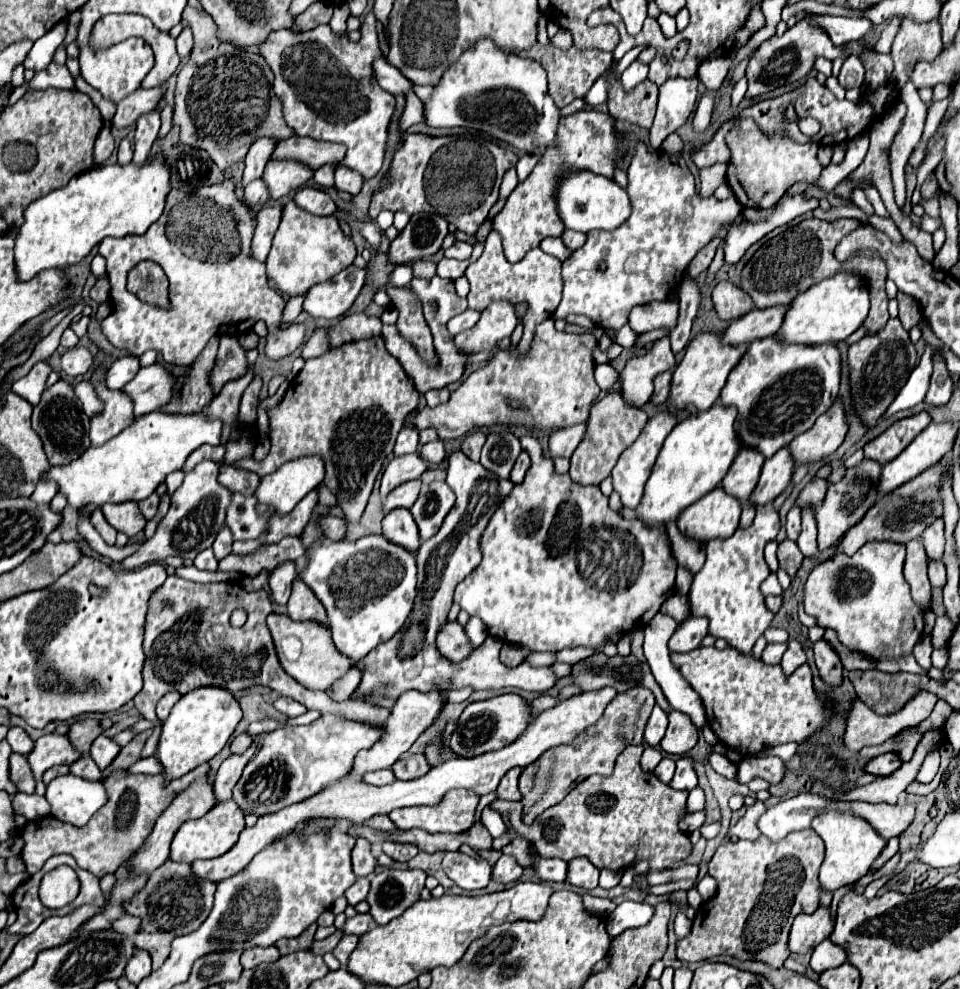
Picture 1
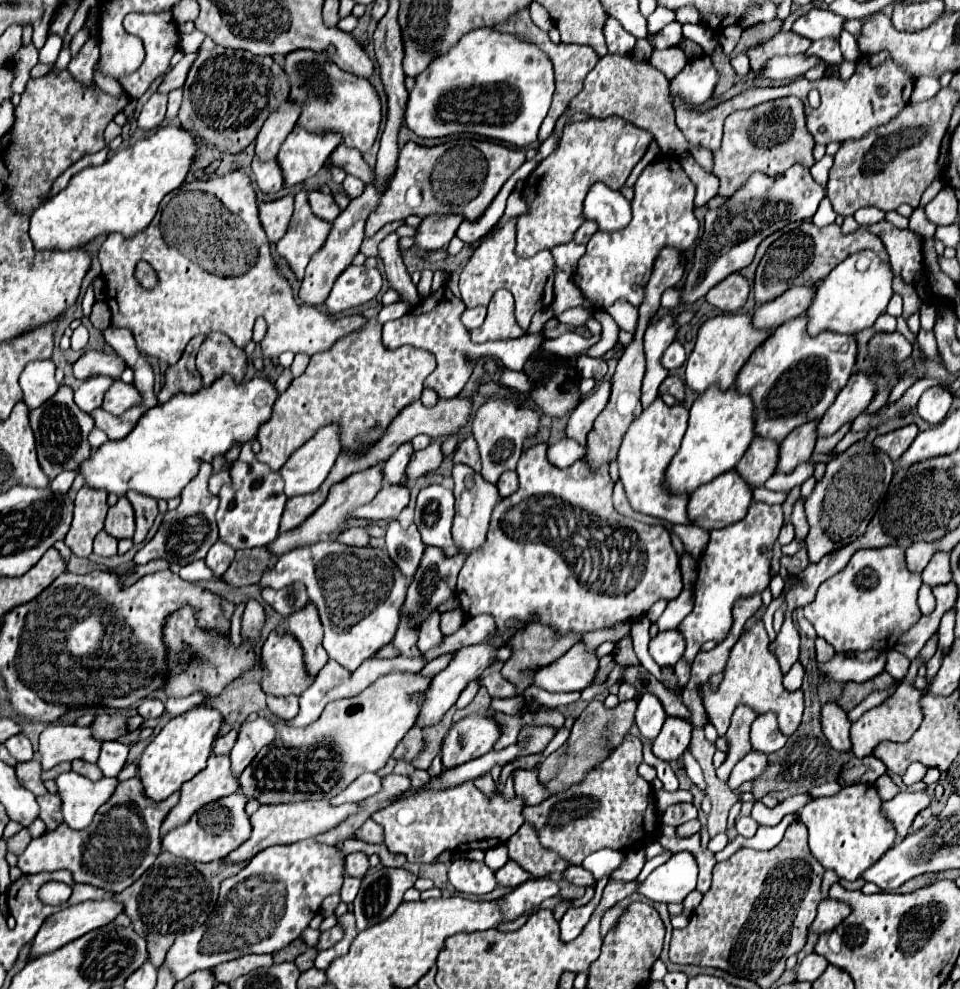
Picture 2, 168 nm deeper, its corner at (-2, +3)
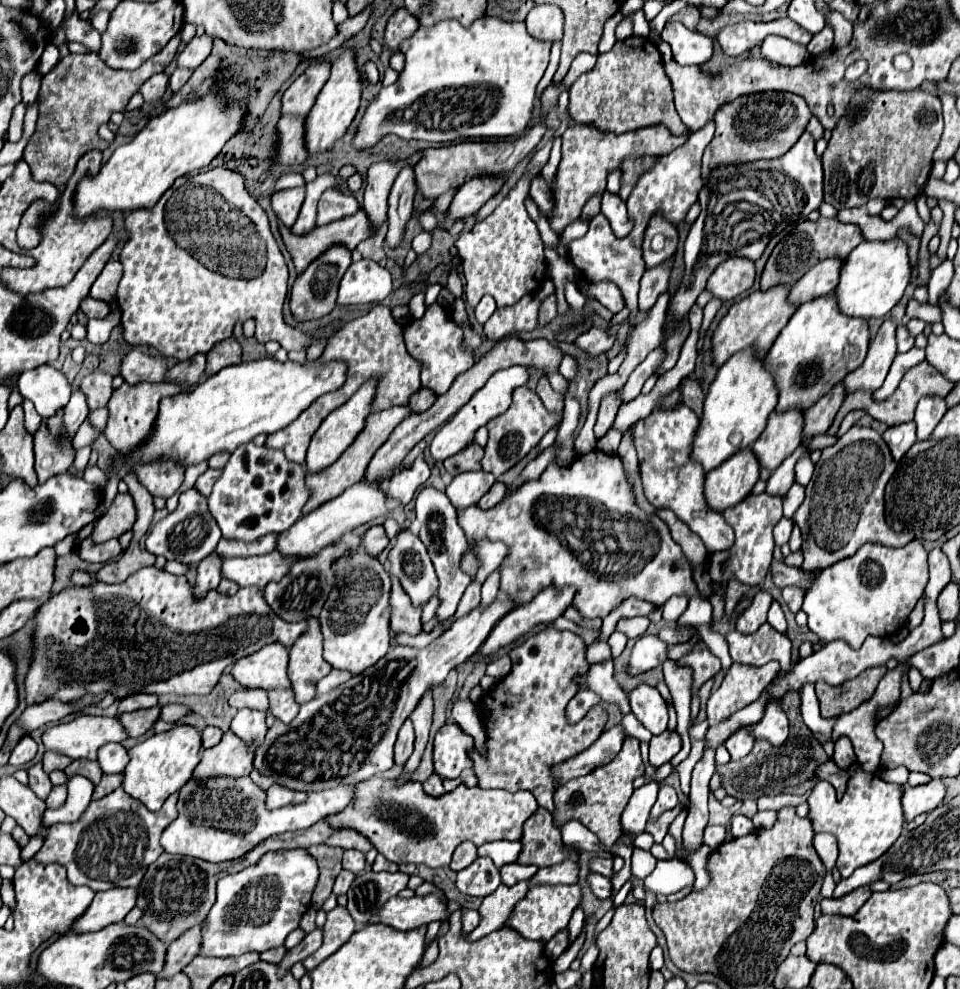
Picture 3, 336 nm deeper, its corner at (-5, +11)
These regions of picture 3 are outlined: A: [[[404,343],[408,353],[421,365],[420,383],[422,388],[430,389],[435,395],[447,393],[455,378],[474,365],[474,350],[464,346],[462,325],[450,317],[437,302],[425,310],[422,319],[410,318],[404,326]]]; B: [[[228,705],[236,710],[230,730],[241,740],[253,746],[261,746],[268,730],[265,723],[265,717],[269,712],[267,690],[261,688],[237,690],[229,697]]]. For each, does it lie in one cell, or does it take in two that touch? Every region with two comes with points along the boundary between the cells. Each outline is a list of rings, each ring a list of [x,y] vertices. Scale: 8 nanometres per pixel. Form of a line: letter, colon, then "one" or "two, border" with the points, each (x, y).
A: one
B: two, border (236, 710), (243, 707), (255, 707), (266, 712)

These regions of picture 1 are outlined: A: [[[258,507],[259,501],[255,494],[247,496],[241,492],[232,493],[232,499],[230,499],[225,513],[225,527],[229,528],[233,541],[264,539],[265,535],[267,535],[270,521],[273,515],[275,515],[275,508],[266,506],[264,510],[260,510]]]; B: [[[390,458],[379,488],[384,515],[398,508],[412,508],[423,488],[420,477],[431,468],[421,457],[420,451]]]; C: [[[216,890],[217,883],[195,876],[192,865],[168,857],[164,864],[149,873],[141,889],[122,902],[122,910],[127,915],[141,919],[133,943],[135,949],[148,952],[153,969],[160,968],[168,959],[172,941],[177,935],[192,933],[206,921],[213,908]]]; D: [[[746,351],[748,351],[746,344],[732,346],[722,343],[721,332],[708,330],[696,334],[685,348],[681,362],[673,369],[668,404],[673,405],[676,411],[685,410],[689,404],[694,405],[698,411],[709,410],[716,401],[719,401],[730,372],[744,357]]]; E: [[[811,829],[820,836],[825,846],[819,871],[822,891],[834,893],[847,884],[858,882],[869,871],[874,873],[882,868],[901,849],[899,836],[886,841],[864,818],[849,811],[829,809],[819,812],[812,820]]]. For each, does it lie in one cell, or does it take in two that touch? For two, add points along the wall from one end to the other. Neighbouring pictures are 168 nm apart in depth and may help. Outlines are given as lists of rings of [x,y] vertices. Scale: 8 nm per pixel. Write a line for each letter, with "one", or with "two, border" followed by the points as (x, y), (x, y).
A: one
B: two, border (419, 479), (400, 483), (383, 499)
C: one
D: one
E: two, border (887, 841), (869, 866), (869, 870)

